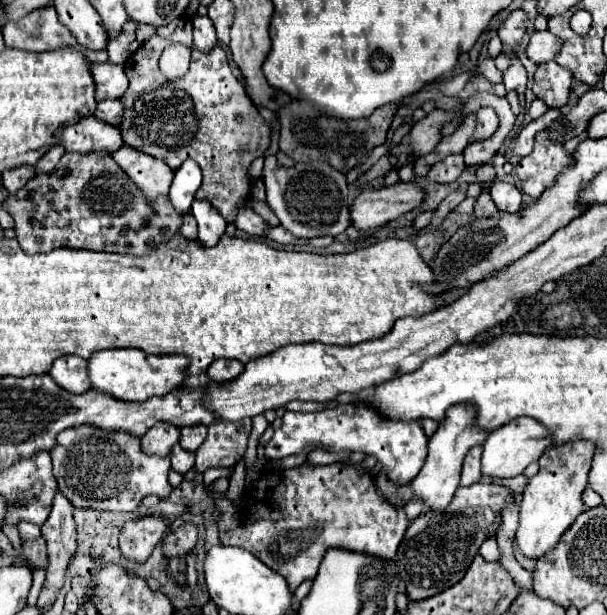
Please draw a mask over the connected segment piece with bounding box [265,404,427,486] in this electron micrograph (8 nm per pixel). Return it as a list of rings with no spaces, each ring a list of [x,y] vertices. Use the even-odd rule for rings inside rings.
[[[339,404],[335,408],[327,408],[323,412],[313,412],[313,414],[285,412],[281,428],[275,430],[271,442],[265,446],[265,456],[271,460],[279,460],[301,452],[311,442],[319,442],[327,446],[331,452],[351,450],[351,452],[373,454],[385,468],[389,480],[399,486],[409,484],[419,474],[427,458],[427,436],[421,428],[421,422],[389,420],[379,412],[375,412],[373,408],[359,404],[345,404],[345,406]]]

